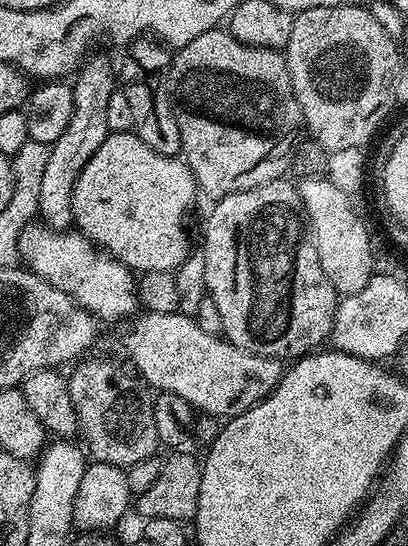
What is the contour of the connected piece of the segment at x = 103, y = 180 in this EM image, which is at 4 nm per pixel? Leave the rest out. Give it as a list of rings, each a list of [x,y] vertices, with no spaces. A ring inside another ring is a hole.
[[[134,131],[130,132],[112,132],[107,136],[97,152],[85,163],[84,169],[81,170],[80,176],[76,180],[76,184],[72,190],[72,218],[74,227],[87,236],[94,244],[102,248],[107,255],[113,257],[114,260],[120,260],[123,265],[136,273],[142,274],[149,270],[165,270],[166,272],[174,272],[176,268],[181,266],[181,262],[185,262],[185,258],[189,255],[189,247],[187,248],[187,211],[195,204],[195,196],[197,197],[197,185],[195,176],[191,172],[191,167],[184,162],[178,155],[166,156],[145,146],[145,142],[141,142],[141,138],[135,135]]]

